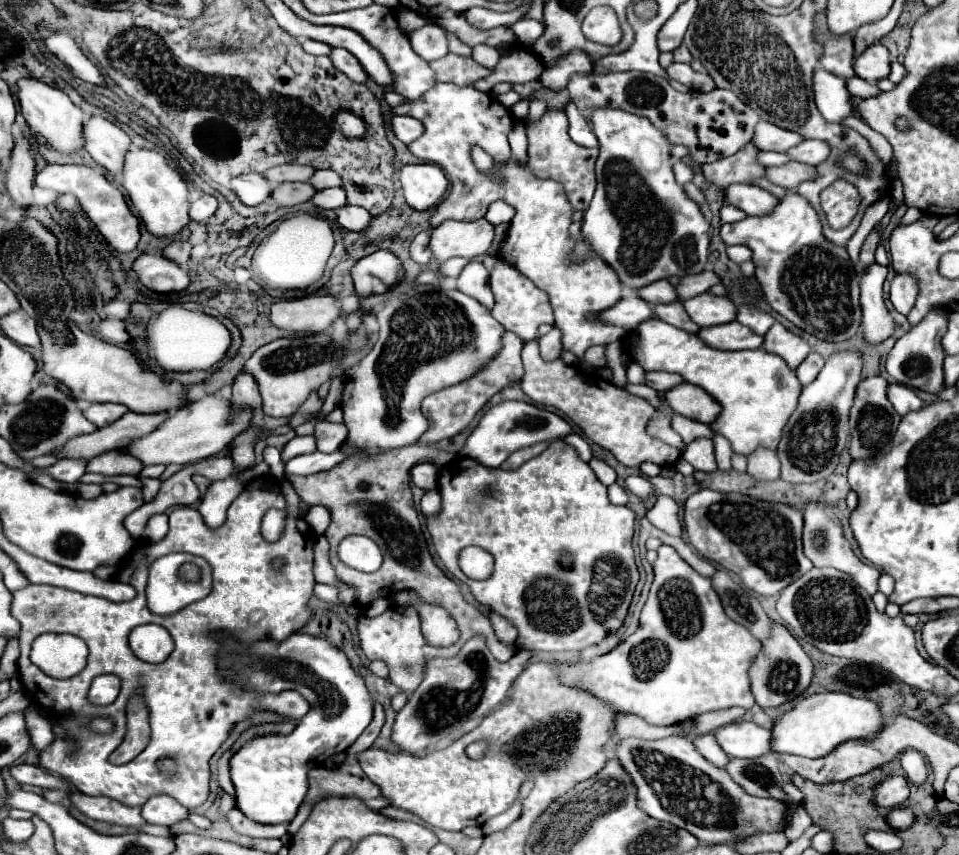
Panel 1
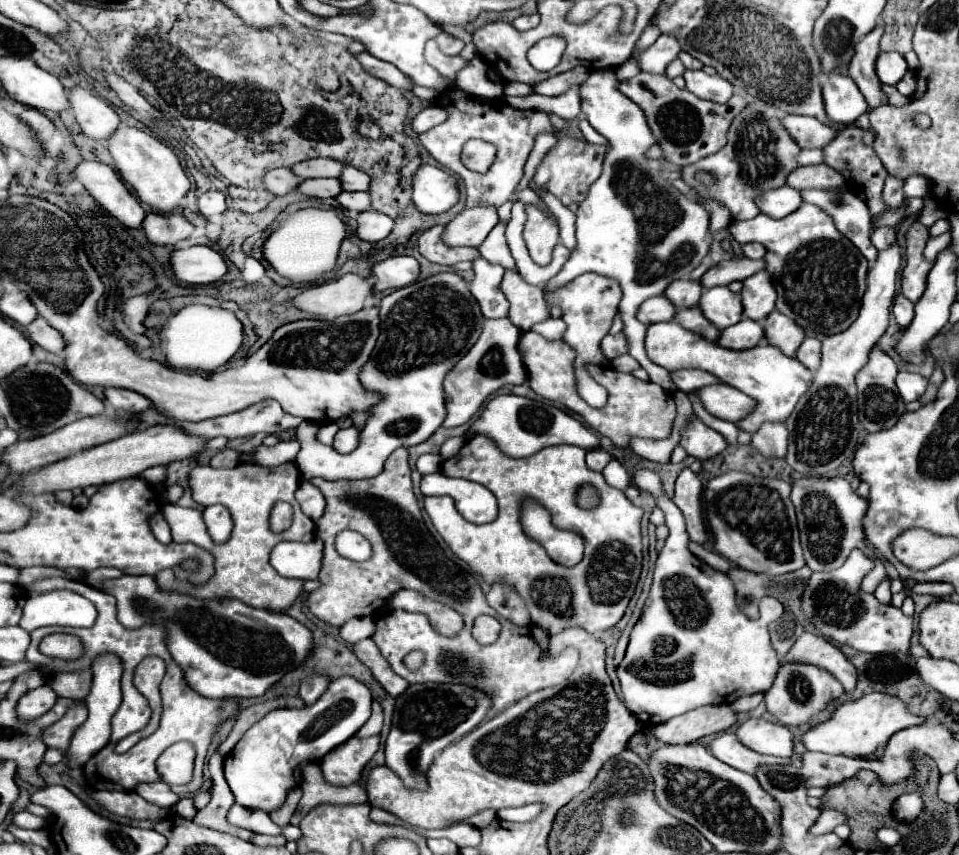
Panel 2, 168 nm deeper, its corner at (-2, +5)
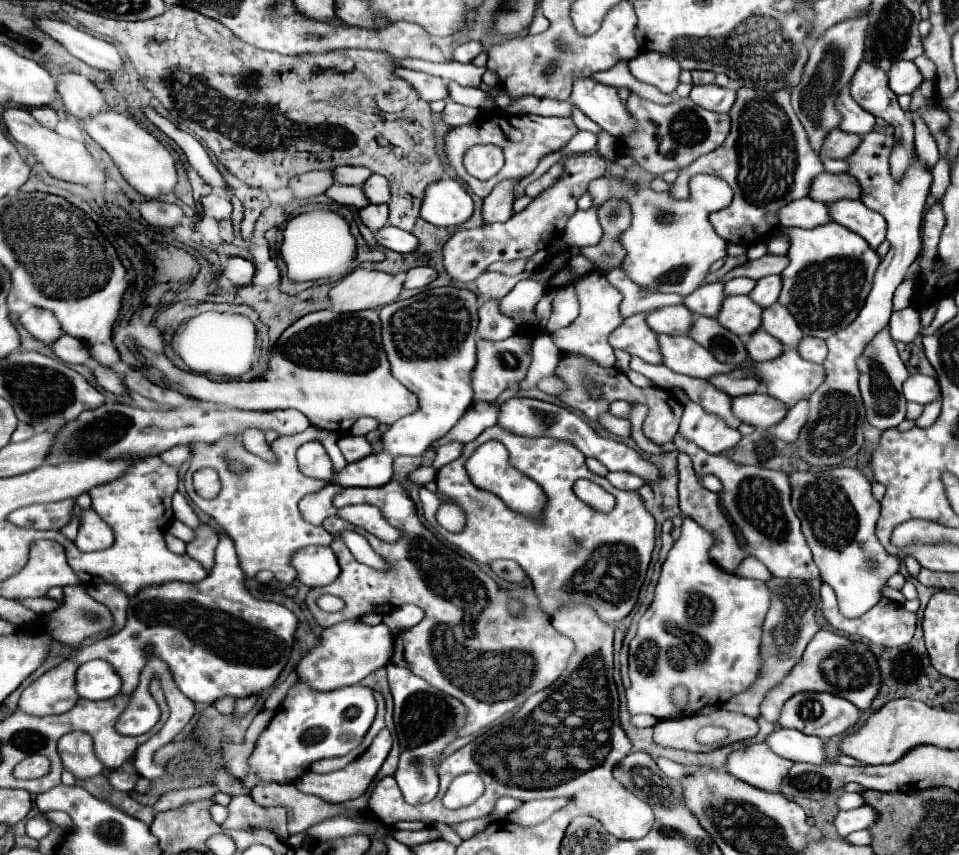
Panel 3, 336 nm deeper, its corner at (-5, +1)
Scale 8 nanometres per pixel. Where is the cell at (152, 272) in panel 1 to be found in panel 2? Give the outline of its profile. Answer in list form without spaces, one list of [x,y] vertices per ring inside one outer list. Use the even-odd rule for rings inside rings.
[[[177,247],[169,267],[181,285],[209,285],[227,273],[225,259],[211,247]]]

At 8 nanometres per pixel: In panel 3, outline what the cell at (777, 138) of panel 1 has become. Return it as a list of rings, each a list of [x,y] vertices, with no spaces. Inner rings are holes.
[[[834,129],[824,141],[822,157],[824,159],[848,159],[856,151],[856,145],[860,145],[860,135],[848,135],[840,129]]]

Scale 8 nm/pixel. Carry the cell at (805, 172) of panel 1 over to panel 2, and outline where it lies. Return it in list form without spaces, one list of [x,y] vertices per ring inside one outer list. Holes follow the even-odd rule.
[[[825,163],[819,165],[809,165],[809,167],[797,167],[793,173],[787,177],[787,185],[793,189],[831,189],[843,185],[845,179],[841,173],[831,169]]]

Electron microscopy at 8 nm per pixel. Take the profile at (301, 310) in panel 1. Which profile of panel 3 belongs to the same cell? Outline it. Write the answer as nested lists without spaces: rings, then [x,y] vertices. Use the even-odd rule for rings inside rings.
[[[354,269],[330,291],[332,309],[352,313],[362,309],[376,309],[394,303],[402,293],[404,275],[392,275],[374,269]]]

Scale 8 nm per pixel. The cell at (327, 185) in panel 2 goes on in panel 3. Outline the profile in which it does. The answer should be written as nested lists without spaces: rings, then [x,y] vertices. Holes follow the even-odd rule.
[[[332,185],[328,191],[326,191],[326,195],[332,199],[332,201],[336,201],[336,203],[340,203],[340,205],[346,205],[346,207],[356,207],[356,209],[364,209],[364,207],[368,207],[368,197],[364,195],[364,191],[362,191],[362,187],[344,187],[344,185]]]

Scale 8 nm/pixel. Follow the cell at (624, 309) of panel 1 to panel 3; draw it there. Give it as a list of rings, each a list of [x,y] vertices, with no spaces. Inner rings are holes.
[[[686,305],[664,307],[648,313],[648,325],[656,333],[688,335],[688,329],[692,327],[692,317],[694,313]]]

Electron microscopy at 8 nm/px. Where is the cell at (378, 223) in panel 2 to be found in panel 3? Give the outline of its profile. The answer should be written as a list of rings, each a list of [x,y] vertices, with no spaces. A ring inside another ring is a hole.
[[[392,225],[376,231],[376,239],[382,247],[398,251],[398,253],[414,253],[420,247],[420,241],[412,233],[396,229]]]

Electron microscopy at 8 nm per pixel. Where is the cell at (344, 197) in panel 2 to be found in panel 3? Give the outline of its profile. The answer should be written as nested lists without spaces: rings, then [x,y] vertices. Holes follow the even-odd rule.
[[[368,205],[360,209],[360,219],[372,231],[378,231],[388,225],[388,205]]]

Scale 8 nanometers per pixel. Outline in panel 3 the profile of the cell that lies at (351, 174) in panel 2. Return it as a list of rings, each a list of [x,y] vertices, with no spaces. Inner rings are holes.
[[[372,175],[366,183],[364,183],[364,193],[370,199],[370,203],[388,203],[390,201],[390,185],[386,177],[380,175]]]

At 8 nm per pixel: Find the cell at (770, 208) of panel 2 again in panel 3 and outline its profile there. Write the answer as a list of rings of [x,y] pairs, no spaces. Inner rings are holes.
[[[798,199],[780,209],[780,225],[784,227],[816,227],[832,223],[828,205],[814,199]]]

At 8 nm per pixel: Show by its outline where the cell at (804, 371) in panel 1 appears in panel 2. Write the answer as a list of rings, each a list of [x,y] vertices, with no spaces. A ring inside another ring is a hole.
[[[807,337],[801,343],[801,349],[797,351],[797,359],[811,371],[817,371],[817,365],[821,365],[821,341],[815,337]]]

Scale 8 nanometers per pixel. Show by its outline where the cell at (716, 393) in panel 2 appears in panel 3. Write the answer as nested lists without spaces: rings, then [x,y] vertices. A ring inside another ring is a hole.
[[[766,393],[734,397],[732,409],[734,415],[740,417],[740,421],[754,427],[772,427],[776,425],[776,421],[782,421],[788,413],[788,407],[782,401],[776,401]]]

